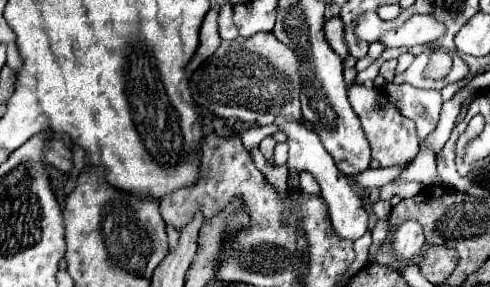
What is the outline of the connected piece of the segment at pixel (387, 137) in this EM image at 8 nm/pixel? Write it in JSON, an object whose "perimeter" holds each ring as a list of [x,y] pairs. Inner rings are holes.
{"perimeter":[[[356,84],[348,90],[348,98],[350,98],[354,112],[358,114],[360,122],[362,122],[364,134],[372,148],[372,158],[376,158],[380,162],[380,166],[402,166],[402,164],[408,164],[412,158],[416,158],[416,154],[418,154],[416,124],[412,124],[412,120],[402,116],[388,102],[388,98],[382,90],[380,92],[376,88],[368,90],[368,88]]]}

